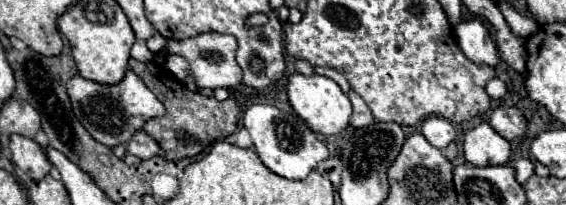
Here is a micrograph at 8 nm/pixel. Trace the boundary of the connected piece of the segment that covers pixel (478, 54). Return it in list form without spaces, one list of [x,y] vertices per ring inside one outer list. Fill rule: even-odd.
[[[459,20],[455,24],[455,40],[463,54],[475,64],[497,66],[499,52],[497,46],[481,20]]]

